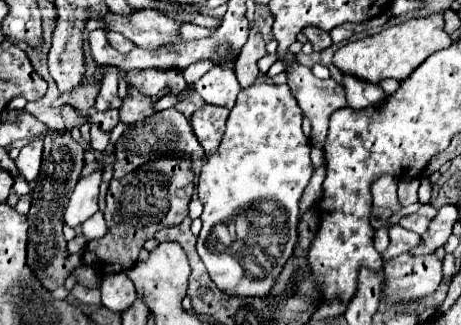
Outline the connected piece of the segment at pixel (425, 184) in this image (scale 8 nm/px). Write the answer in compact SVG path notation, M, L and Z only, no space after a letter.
M424 175L424 177L420 179L420 191L418 191L422 203L428 203L428 201L430 201L432 187L434 187L434 185L432 185L432 181L430 181L430 175Z

